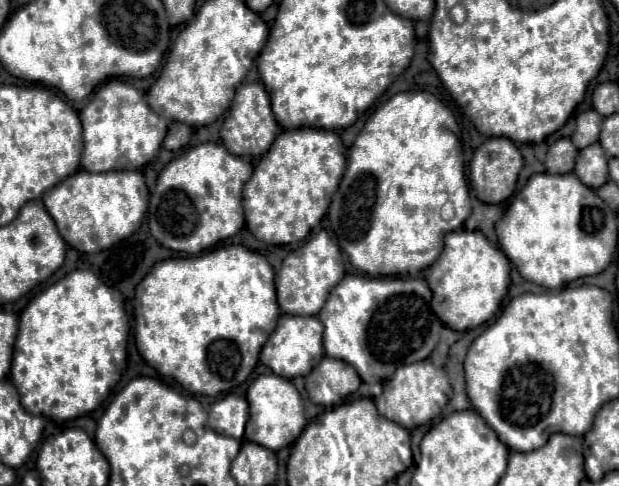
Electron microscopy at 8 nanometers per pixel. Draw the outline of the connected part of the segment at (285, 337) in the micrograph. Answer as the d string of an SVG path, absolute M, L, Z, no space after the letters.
M281 315L279 325L267 339L267 345L261 351L261 363L267 365L273 373L293 379L297 375L307 375L317 361L323 357L323 325L317 317L299 317L299 315Z

